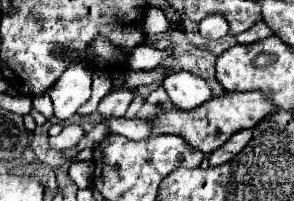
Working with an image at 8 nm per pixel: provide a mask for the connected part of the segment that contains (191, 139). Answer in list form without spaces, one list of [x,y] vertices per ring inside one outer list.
[[[245,91],[245,93],[223,93],[219,97],[213,97],[207,105],[201,105],[201,109],[191,109],[183,113],[183,109],[165,109],[159,107],[159,113],[155,113],[149,121],[153,125],[153,133],[165,133],[165,135],[179,135],[189,145],[195,145],[203,153],[211,153],[219,149],[233,133],[241,129],[253,129],[263,117],[267,117],[277,107],[261,93],[261,91]]]

